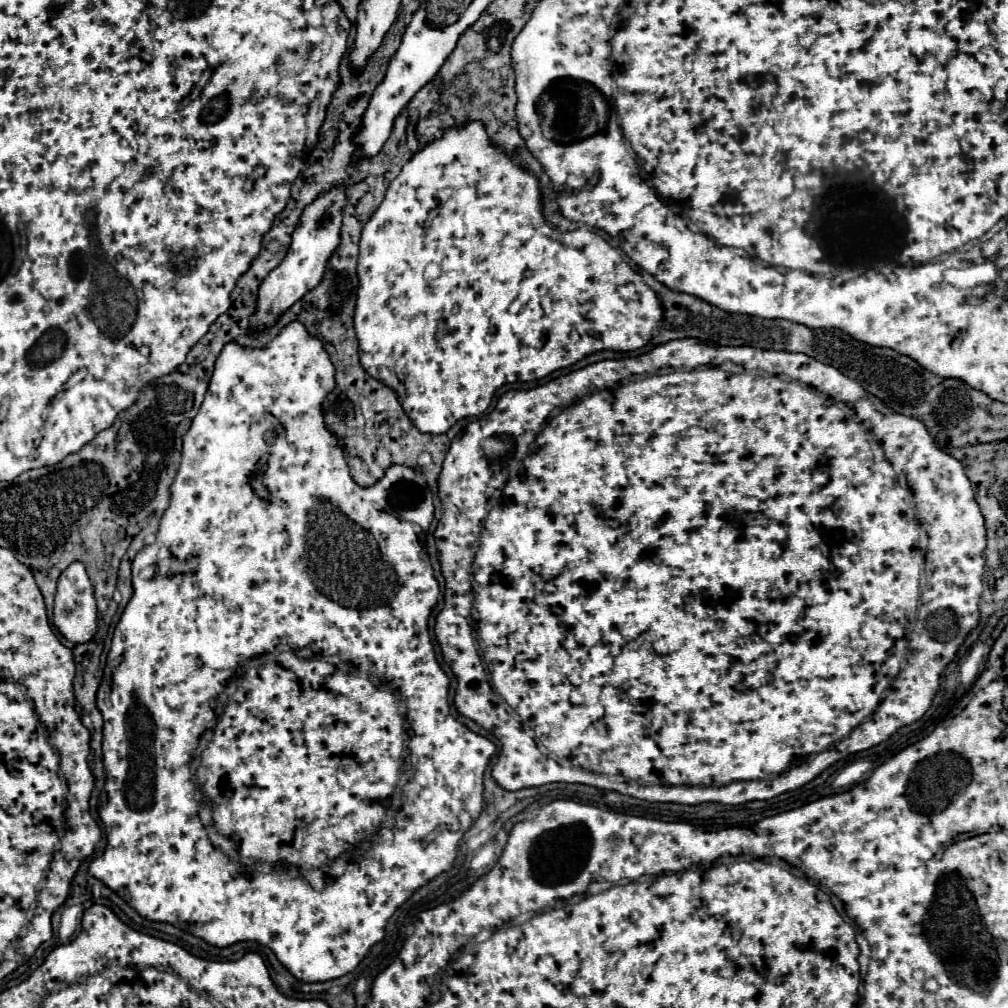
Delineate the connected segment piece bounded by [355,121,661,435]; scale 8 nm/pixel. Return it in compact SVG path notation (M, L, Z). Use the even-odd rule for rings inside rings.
M471 121L461 129L447 129L441 139L429 143L425 149L415 153L403 165L401 173L387 187L381 205L363 227L359 241L357 275L359 275L359 291L355 309L355 329L359 339L361 365L365 365L365 371L371 377L377 377L397 393L405 413L417 425L417 429L433 435L447 433L449 427L463 417L481 415L489 407L493 393L505 383L541 379L601 349L613 349L613 351L639 349L651 339L653 329L661 321L659 297L651 291L651 287L643 283L641 275L635 273L601 235L581 229L561 233L545 223L545 217L539 207L537 179L533 175L527 175L523 169L515 167L499 147L493 147L489 143L483 123L479 121ZM429 263L437 263L443 269L443 279L429 281L423 277L423 271Z

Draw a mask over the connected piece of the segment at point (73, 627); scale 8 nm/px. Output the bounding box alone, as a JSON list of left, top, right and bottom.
[53,563,97,643]

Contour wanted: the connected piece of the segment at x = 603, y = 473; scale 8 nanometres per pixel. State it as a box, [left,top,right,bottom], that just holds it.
[433,339,985,805]

